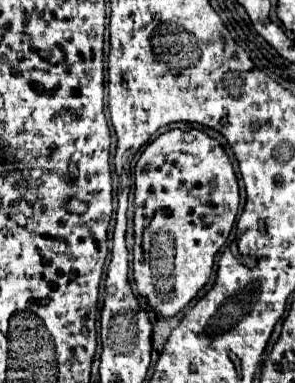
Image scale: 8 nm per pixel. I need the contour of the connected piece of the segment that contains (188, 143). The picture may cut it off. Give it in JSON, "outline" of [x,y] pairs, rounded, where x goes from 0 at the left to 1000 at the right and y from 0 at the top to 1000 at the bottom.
{"outline":[[[573,337],[492,384],[458,436],[458,650],[451,718],[471,765],[553,828],[614,817],[715,723],[729,661],[763,640],[810,546],[810,483],[742,368],[675,337]]]}

